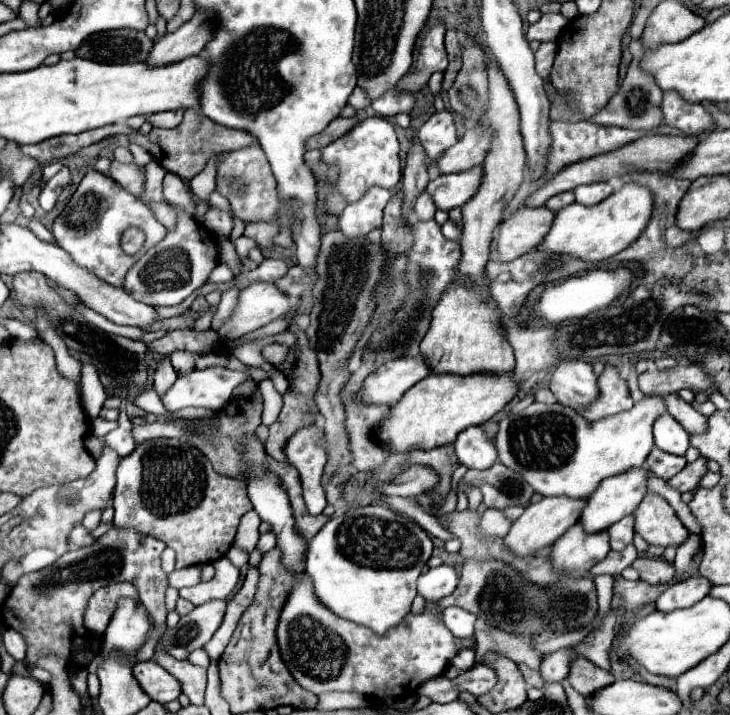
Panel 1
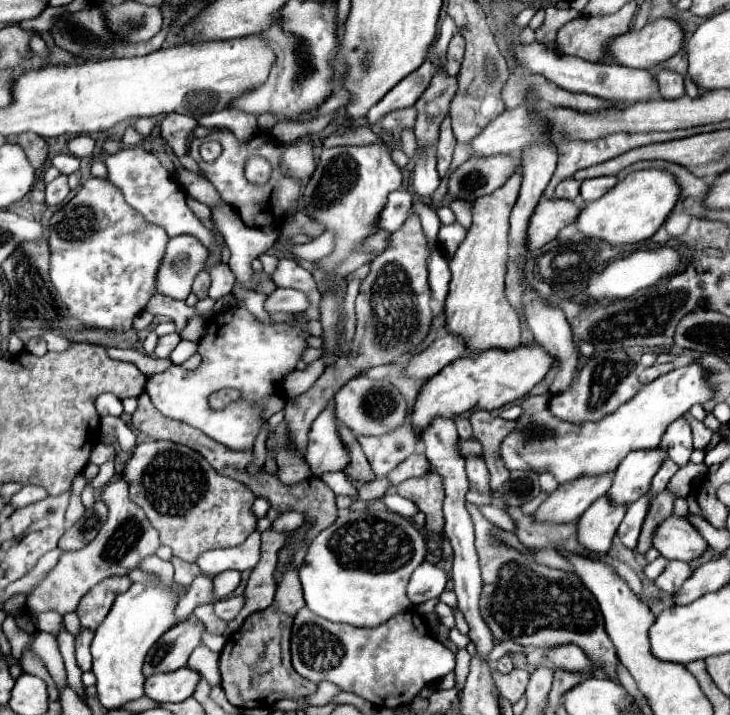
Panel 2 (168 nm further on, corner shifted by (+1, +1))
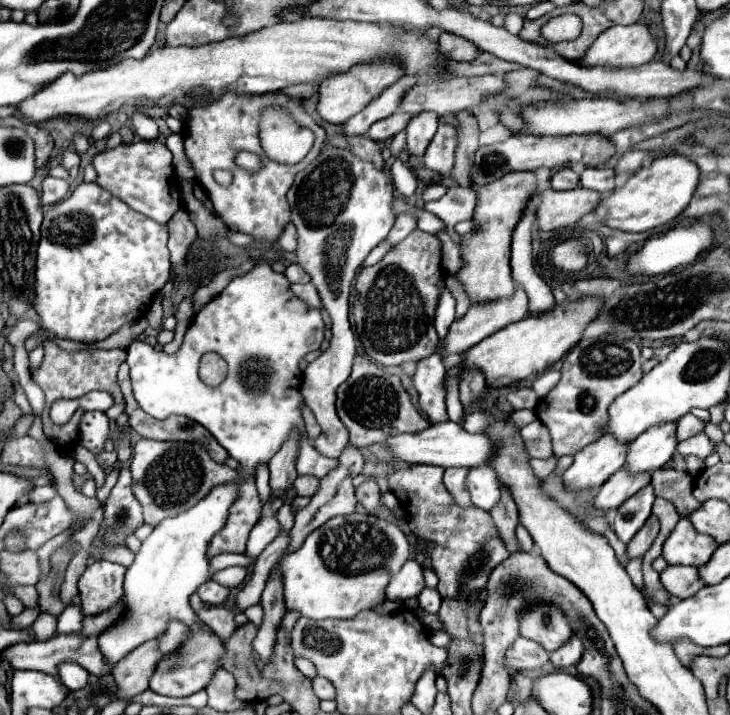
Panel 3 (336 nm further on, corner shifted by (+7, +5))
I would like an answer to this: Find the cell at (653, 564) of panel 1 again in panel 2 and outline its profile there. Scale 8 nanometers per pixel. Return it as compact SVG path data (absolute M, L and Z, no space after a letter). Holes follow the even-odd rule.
M670 561L664 569L664 573L654 581L656 587L660 587L662 591L674 595L680 587L682 587L682 581L686 581L688 577L692 575L692 569L688 563L682 563L682 561Z

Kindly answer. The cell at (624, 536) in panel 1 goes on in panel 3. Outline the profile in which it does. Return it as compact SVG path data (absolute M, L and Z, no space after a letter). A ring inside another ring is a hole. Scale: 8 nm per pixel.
M646 485L618 507L614 519L614 531L622 543L628 543L636 535L636 531L646 523L652 511L652 501L654 501L654 489L652 485Z

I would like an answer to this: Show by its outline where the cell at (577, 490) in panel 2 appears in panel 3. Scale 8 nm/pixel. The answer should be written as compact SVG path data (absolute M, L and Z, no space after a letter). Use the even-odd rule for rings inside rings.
M604 435L574 455L574 463L562 475L562 483L568 491L598 489L624 465L624 459L626 445L620 445L612 435Z

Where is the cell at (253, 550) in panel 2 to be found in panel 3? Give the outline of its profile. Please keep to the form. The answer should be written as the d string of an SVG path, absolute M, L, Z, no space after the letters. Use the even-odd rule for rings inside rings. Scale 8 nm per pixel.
M270 513L270 515L262 515L260 521L252 527L252 533L248 537L248 543L246 543L246 551L244 555L256 559L264 549L266 545L278 537L278 531L280 531L280 525L276 521L276 517Z

